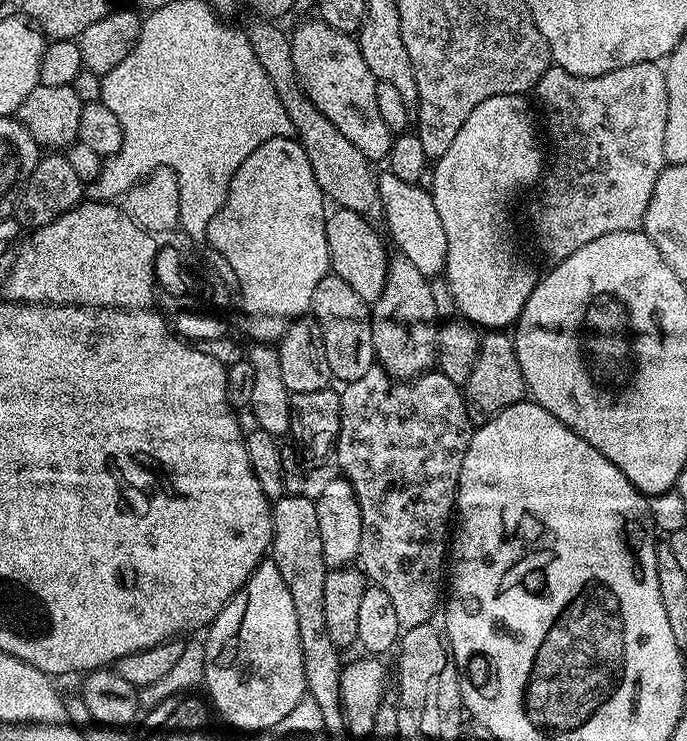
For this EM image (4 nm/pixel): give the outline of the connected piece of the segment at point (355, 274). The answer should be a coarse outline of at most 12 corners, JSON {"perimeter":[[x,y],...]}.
{"perimeter":[[360,213],[326,216],[331,271],[370,306],[390,248]]}

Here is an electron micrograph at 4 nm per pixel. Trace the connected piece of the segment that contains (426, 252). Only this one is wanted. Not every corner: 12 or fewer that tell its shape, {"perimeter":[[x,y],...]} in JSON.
{"perimeter":[[376,177],[382,224],[429,278],[446,262],[446,230],[427,187]]}

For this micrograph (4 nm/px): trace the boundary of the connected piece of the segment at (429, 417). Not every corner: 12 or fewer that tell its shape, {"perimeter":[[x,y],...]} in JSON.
{"perimeter":[[438,370],[340,392],[358,567],[437,615],[474,425]]}

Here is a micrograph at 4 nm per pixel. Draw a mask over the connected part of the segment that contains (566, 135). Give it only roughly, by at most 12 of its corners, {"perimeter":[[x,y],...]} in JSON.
{"perimeter":[[647,60],[535,96],[550,152],[532,228],[549,261],[641,231],[666,166]]}

